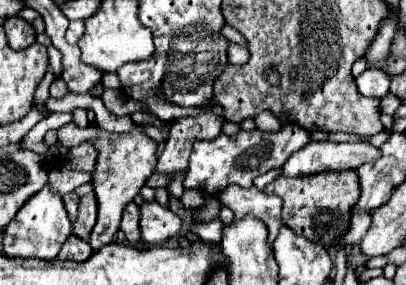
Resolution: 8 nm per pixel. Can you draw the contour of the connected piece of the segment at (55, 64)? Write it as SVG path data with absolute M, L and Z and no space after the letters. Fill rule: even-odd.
M50 45L47 47L47 52L49 55L49 65L52 67L54 76L59 77L61 74L63 65L62 65L62 55L54 46Z

